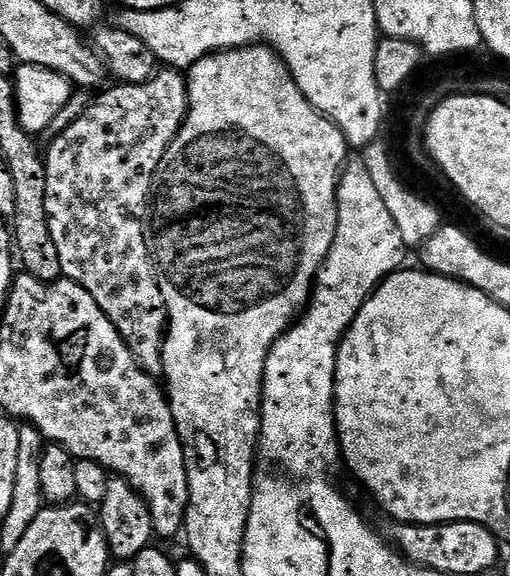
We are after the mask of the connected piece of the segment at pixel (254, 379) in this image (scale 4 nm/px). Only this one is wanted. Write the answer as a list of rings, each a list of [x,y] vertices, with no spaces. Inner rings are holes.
[[[248,47],[210,53],[191,66],[186,78],[187,118],[161,163],[153,190],[153,256],[159,274],[161,295],[167,304],[169,324],[166,326],[165,340],[162,342],[163,369],[165,374],[167,373],[168,381],[165,392],[171,403],[173,419],[183,441],[183,454],[187,460],[191,504],[187,507],[185,537],[187,533],[187,549],[190,556],[195,558],[199,553],[199,517],[229,513],[223,511],[223,507],[229,505],[223,503],[223,495],[229,495],[229,491],[225,493],[227,483],[223,483],[225,471],[233,471],[233,461],[237,461],[237,457],[243,457],[245,449],[260,448],[263,428],[263,372],[267,356],[275,342],[306,310],[315,288],[315,278],[318,277],[335,242],[339,222],[339,178],[349,161],[349,146],[347,136],[341,132],[338,125],[311,106],[307,96],[297,87],[293,75],[287,70],[283,58],[270,47]]]

